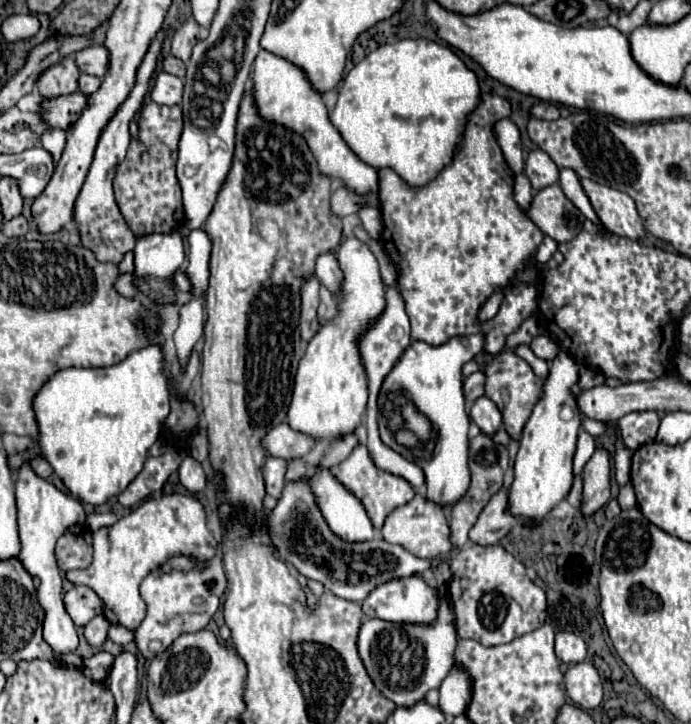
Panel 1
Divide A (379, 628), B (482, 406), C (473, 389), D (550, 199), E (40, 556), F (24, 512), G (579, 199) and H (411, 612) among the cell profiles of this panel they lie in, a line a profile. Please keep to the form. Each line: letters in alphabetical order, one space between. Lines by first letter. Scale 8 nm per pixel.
A
B
C
D
E F
G
H

